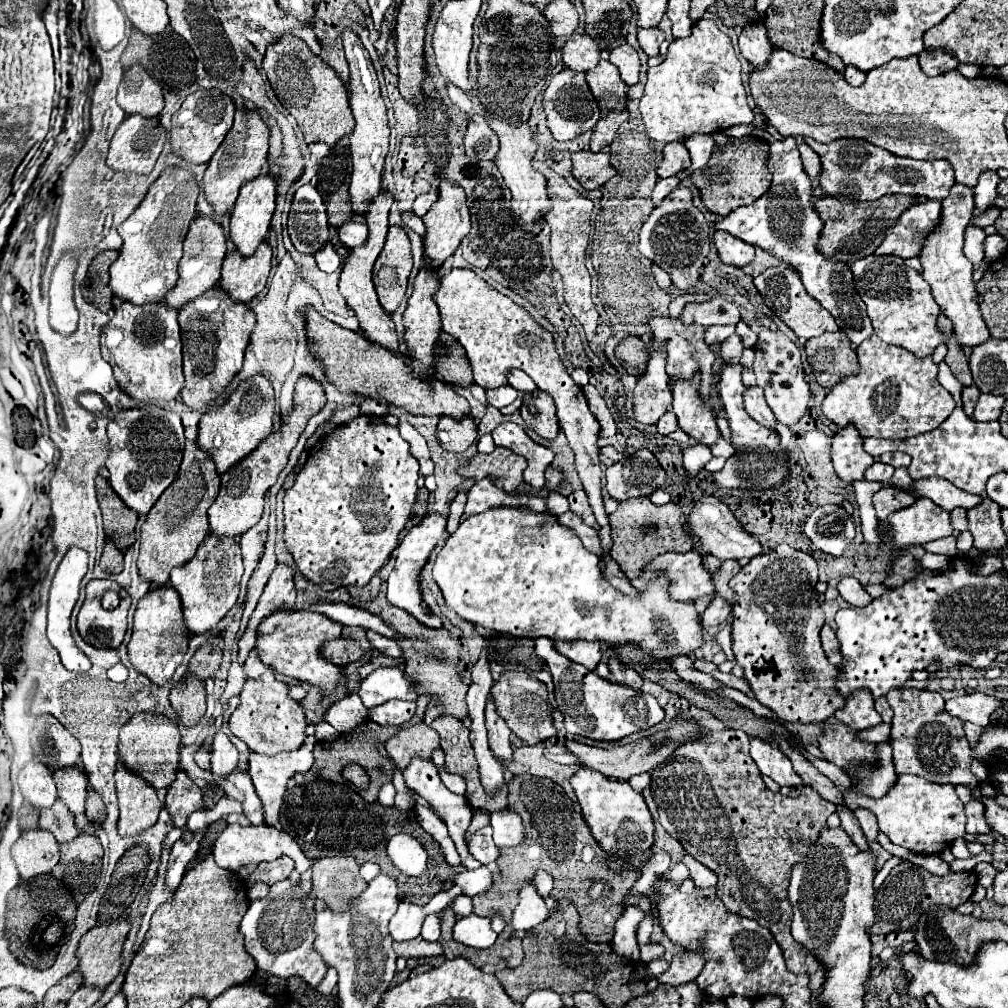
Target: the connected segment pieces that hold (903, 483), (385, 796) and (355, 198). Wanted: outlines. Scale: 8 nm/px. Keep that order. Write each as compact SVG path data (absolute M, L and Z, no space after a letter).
M899 468L899 470L895 470L895 474L893 474L893 478L891 478L891 484L897 486L897 488L903 488L903 490L909 490L911 484L913 484L913 480L909 478L907 468Z
M387 782L381 786L379 790L379 802L385 806L393 806L393 798L395 798L395 786L393 782Z
M345 28L343 34L343 52L349 64L349 108L355 116L355 128L351 132L351 158L353 158L353 174L351 174L351 204L357 214L363 214L367 210L367 204L373 200L371 196L377 196L381 192L381 170L389 148L389 128L387 128L387 108L383 104L379 82L375 68L371 64L369 52L365 50L363 42L359 40L357 32L351 28Z

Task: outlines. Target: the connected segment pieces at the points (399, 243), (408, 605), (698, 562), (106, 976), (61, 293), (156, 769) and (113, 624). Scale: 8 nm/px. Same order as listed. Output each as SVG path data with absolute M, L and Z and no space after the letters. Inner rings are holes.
M391 226L387 242L373 266L373 282L385 312L395 312L405 296L407 278L411 274L409 238L401 226Z
M430 492L427 502L427 514L425 518L421 520L421 524L413 526L407 536L401 540L399 548L397 548L397 558L395 558L395 568L393 572L389 574L389 580L387 580L387 600L393 604L393 606L399 606L403 608L405 612L409 612L411 616L415 616L421 624L429 626L429 628L439 628L441 626L441 620L439 618L429 618L421 606L421 588L419 588L419 574L423 570L432 550L439 544L439 542L445 542L449 538L446 530L446 519L437 514L432 513L431 509L434 503L434 494Z
M695 550L685 554L667 552L655 556L655 560L651 560L643 568L641 576L631 580L631 584L641 590L655 576L659 576L661 570L671 578L669 592L675 600L697 600L715 594L715 586L711 584L711 572L703 568L703 556Z
M129 918L107 920L91 928L77 948L85 986L107 988L121 970L121 950L131 930Z
M65 252L51 274L51 328L61 336L71 336L77 328L77 308L73 302L73 278L77 270L77 258L73 252Z
M137 712L131 720L121 728L119 740L119 760L125 762L131 772L145 778L153 788L165 788L175 780L175 772L179 770L179 744L181 732L175 720L169 720L163 714L155 712Z
M91 580L87 584L87 598L77 616L79 634L95 648L119 648L127 630L129 606L129 594L115 580ZM105 590L117 590L121 594L121 604L115 610L103 610L101 598Z

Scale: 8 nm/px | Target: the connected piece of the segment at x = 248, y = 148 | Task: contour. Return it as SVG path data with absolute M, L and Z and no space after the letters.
M237 108L235 112L235 122L233 128L227 132L227 138L223 140L221 148L215 152L215 156L211 158L207 170L205 170L205 178L203 178L203 190L207 194L207 200L221 212L229 210L237 196L239 196L239 188L261 174L261 168L267 164L267 152L269 152L269 136L271 130L269 126L263 122L261 114L253 108Z

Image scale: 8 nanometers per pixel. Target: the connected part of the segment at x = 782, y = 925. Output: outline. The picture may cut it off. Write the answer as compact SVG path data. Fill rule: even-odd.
M743 730L705 732L703 738L681 744L671 758L653 770L651 794L659 806L659 822L663 828L677 838L697 862L703 862L717 874L719 880L715 888L725 908L743 918L753 918L769 928L783 950L787 968L795 974L809 972L811 990L821 988L825 980L823 964L819 964L819 960L815 960L815 956L811 956L811 952L807 952L791 936L791 904L787 900L787 886L791 866L799 862L809 850L809 844L817 840L819 830L827 824L827 816L835 812L835 804L823 800L813 788L807 786L803 786L797 798L771 792L763 784L761 772L749 756L749 736Z

